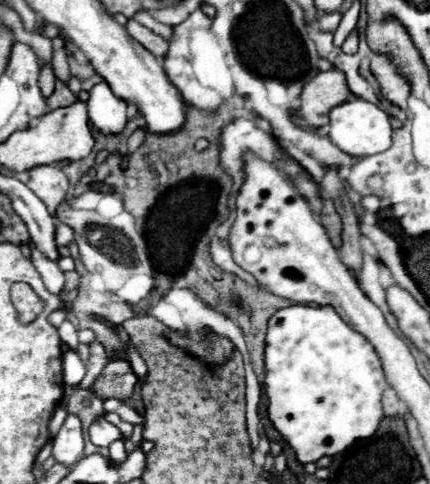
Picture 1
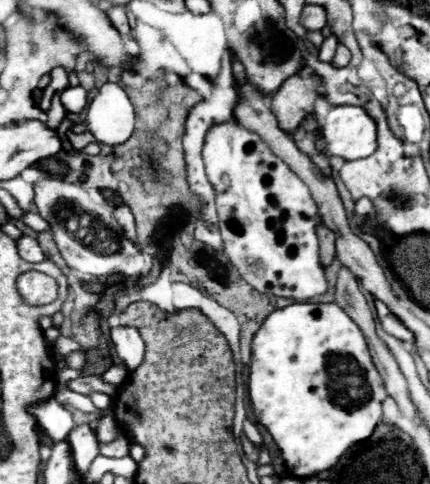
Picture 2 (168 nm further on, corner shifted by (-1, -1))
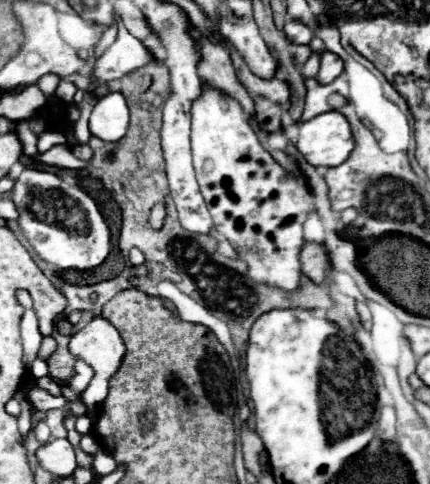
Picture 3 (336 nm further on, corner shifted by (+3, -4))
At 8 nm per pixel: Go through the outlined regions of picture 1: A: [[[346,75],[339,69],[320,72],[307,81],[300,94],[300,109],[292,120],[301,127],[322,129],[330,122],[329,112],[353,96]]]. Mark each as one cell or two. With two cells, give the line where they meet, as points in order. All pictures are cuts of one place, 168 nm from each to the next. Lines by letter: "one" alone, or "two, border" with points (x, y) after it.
A: one

